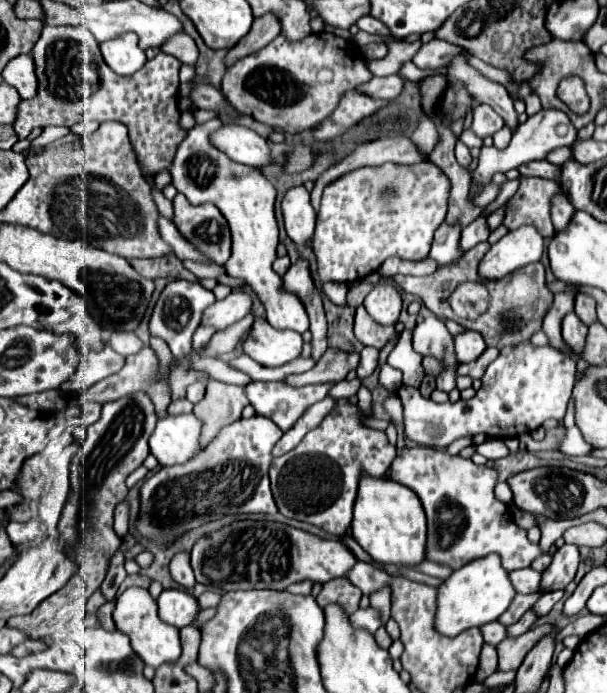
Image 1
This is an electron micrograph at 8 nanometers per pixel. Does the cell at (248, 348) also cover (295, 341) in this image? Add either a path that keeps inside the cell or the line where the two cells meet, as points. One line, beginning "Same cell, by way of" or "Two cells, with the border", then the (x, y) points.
Same cell, by way of (257, 348)

